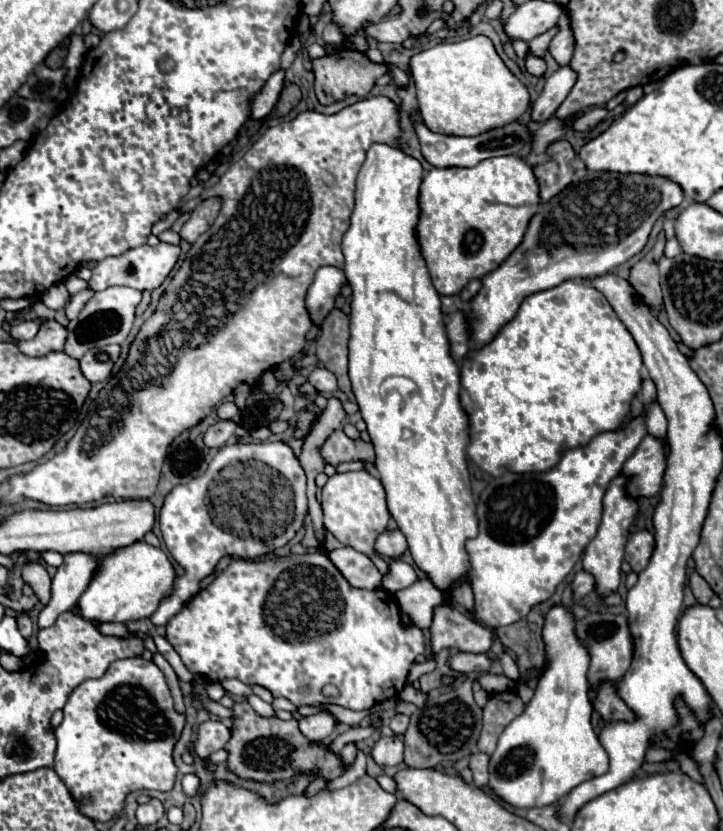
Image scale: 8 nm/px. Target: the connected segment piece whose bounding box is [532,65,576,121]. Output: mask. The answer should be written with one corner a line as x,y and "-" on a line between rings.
570,65
558,67
558,71
546,79
546,85
544,85
540,97
532,105
532,119
534,121
550,119
556,113
556,109
560,107
560,103
564,101
564,97
570,93
574,83
576,83
574,69

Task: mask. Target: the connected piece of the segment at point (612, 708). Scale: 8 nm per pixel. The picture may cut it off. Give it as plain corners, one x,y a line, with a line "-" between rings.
604,683
598,689
598,697
594,701
594,709
606,719
624,719
624,721
632,721
634,713
624,705
624,701
620,701
620,697
616,697
612,683

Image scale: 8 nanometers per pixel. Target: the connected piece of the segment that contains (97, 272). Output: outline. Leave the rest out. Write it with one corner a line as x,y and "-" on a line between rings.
160,243
156,247
152,247
152,245
140,245
136,249
126,251
124,255
108,257
108,259
100,261
92,269
92,279
88,281
88,285
94,291
104,291
104,289
114,287
114,285
132,287
132,289
138,289
138,291
154,291
170,275
170,271
174,269
178,257
180,257
180,247
176,247
176,245
168,245
168,243

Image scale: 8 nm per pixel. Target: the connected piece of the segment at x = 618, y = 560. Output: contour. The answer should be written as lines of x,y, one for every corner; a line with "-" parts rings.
616,477
610,487
606,489
604,493
604,509
602,509
602,521
600,521
600,527
598,527
598,533
596,537
588,543
586,551
584,551
584,559
582,559
582,569
588,571
594,581
596,581
596,593
604,599
612,593
616,593
618,585
620,585
620,579
622,579
622,571
620,571
620,565
622,565
622,555
624,555
624,545
626,545
626,539
630,535
630,527
636,519
636,513
638,513
638,505
634,499
630,499
624,491
624,477

